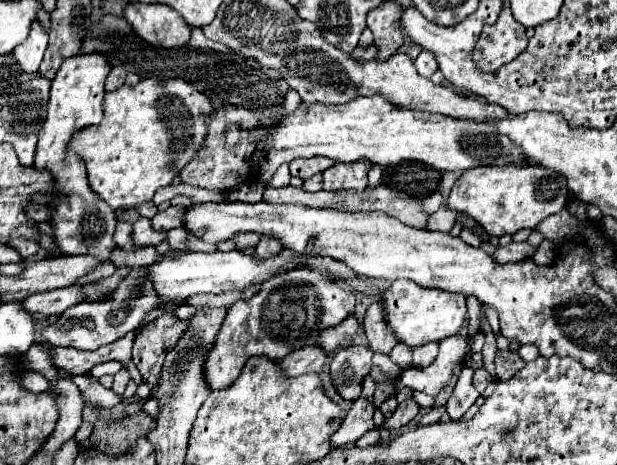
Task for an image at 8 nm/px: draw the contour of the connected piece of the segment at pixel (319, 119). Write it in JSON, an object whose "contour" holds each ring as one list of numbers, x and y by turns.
{"contour":[[375,95,375,97,355,97,349,103,343,105,329,105,329,103,315,103,315,105,305,105,303,101,299,103,299,107,289,113,287,117,283,117,279,123,271,125,271,127,253,127,249,141,259,149,267,149,265,153,265,163,261,165,261,181,269,183,273,173,277,171,277,167,281,163,289,163,297,157,315,157,315,155,323,155,335,161,359,161,359,159,367,159,371,163,379,163,379,165,395,165,407,159,413,161,421,161,433,169,441,169,441,171,457,171,457,169,471,169,471,167,479,167,479,165,525,165,529,163,523,153,519,153,519,149,515,149,507,137,499,137,499,133,495,133,495,129,491,129,491,125,481,125,481,123,473,123,467,119,451,119,445,115,437,115,437,113,423,113,423,111,409,111,409,109,399,109,387,101,383,101,383,97]]}

